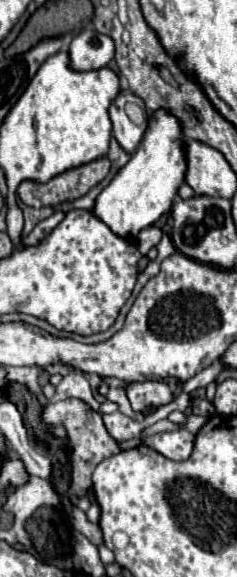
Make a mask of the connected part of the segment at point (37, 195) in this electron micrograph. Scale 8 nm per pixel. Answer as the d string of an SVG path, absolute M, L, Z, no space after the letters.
M99 158L95 162L65 170L63 174L57 174L49 182L35 182L35 180L23 180L17 188L19 198L23 204L33 208L43 206L57 206L65 200L77 200L85 196L95 184L99 184L109 172L109 160Z

